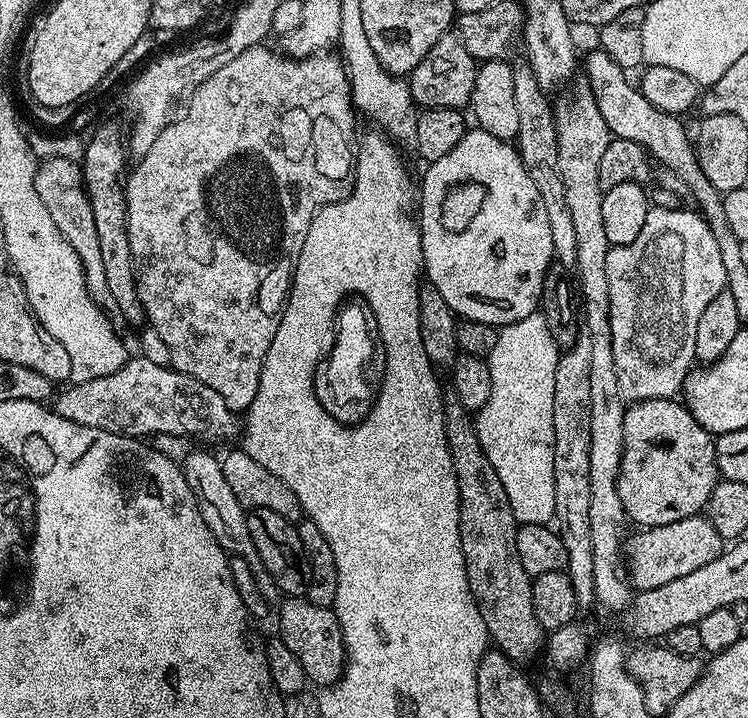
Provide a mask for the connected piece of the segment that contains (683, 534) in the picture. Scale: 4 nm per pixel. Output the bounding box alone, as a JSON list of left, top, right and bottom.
[622,514,726,592]

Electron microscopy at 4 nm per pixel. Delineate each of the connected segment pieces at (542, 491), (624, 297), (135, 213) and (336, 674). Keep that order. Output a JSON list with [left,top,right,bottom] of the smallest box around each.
[[474,311,562,525],[606,206,728,402],[124,46,358,414],[279,595,346,686]]

